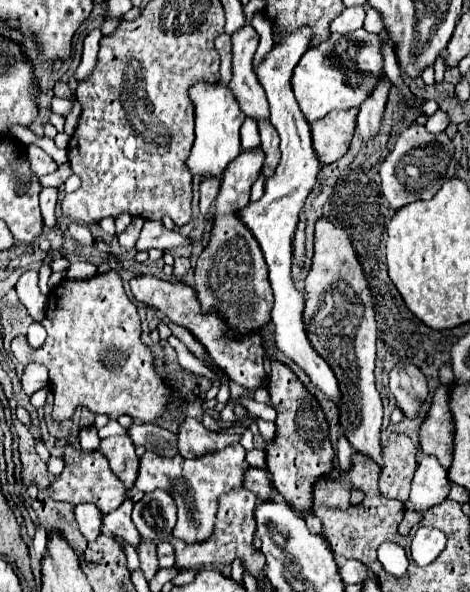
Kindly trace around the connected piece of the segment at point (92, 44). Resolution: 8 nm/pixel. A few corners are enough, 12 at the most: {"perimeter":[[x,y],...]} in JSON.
{"perimeter":[[101,27],[93,29],[83,41],[83,59],[75,77],[83,81],[93,71]]}

